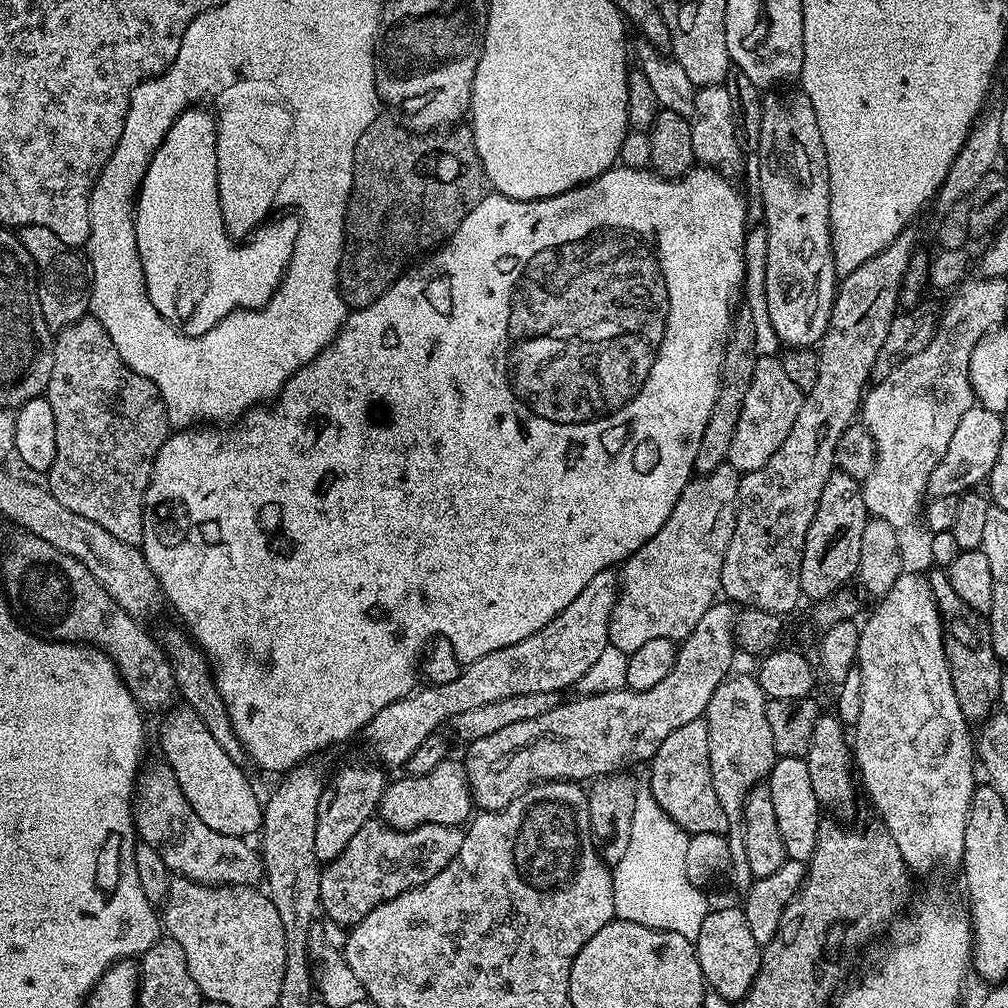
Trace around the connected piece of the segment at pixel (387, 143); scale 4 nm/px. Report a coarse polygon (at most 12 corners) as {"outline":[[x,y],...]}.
{"outline":[[376,115],[340,293],[370,306],[486,195],[472,132]]}

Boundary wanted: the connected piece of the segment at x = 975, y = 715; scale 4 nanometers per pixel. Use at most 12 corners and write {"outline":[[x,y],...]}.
{"outline":[[947,571],[926,579],[946,662],[969,722],[997,707],[1002,662],[987,619]]}

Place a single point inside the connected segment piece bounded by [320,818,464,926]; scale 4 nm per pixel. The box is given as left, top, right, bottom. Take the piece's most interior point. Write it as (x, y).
(380, 862)

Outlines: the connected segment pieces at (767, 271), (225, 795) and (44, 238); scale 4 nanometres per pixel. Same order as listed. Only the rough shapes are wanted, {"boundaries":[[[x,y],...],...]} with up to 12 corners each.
{"boundaries":[[[802,90],[763,97],[764,308],[824,339],[838,273],[830,170]],[[193,708],[160,724],[163,763],[210,830],[264,819],[245,769]],[[46,226],[18,235],[36,264],[46,326],[83,320],[92,270]]]}

